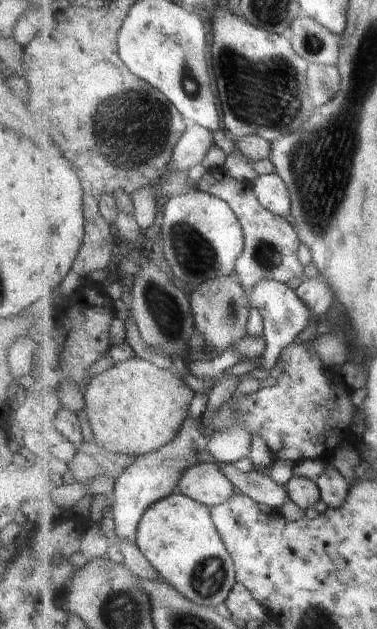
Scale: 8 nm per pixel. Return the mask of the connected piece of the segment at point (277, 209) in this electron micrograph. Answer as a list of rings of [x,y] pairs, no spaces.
[[[278,173],[258,176],[254,180],[256,196],[270,209],[270,212],[282,216],[292,215],[293,196],[289,184]]]

